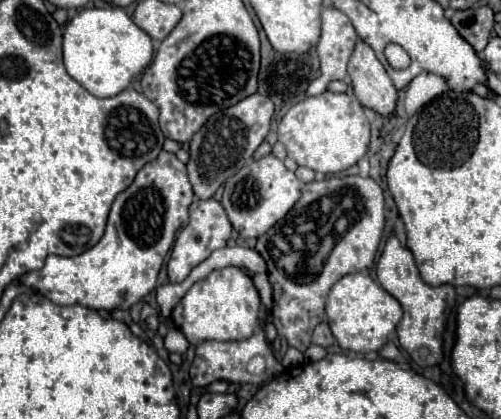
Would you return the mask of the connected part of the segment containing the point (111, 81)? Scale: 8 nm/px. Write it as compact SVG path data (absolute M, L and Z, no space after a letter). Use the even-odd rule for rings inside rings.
M93 7L93 9L81 9L63 31L63 61L67 73L83 85L91 95L95 97L113 97L119 91L127 89L131 79L137 77L153 59L153 45L151 37L139 29L131 17L121 7Z

